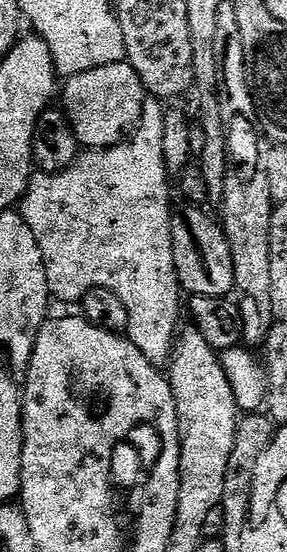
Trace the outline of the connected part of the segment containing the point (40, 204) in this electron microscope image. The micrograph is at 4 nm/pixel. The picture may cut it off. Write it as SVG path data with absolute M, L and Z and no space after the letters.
M156 98L146 99L141 120L137 123L128 138L122 139L120 144L114 144L112 148L99 148L96 150L85 150L78 155L69 168L57 173L45 173L38 171L30 176L29 185L21 197L19 211L21 217L31 226L31 234L35 234L35 242L39 242L39 250L43 254L43 266L47 270L47 282L49 283L49 294L54 301L74 300L80 302L85 299L85 293L92 288L106 288L127 306L127 338L149 359L149 363L158 366L164 365L170 359L175 337L179 332L177 315L183 312L183 289L177 271L175 270L175 254L171 242L171 207L169 208L169 180L170 173L165 170L165 159L163 158L163 126L165 125L165 108L162 101Z

